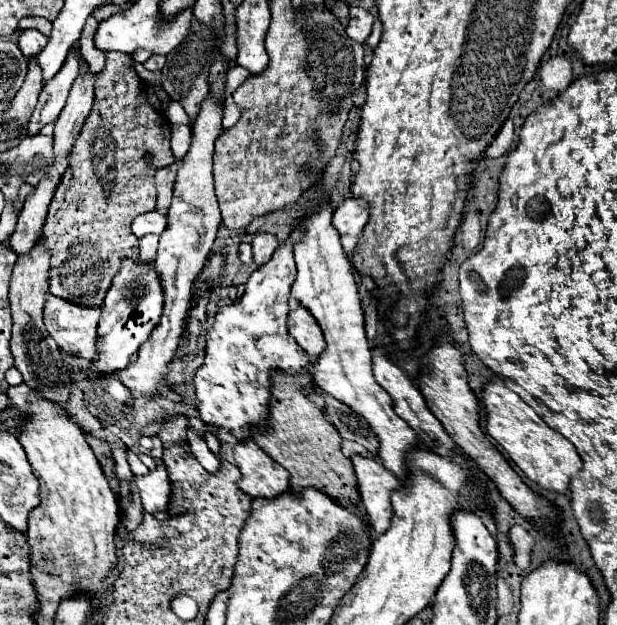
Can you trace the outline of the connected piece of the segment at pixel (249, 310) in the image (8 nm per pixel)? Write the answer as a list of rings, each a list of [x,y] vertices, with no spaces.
[[[300,227],[288,233],[272,259],[250,275],[244,295],[236,303],[218,309],[216,323],[206,333],[206,359],[194,375],[196,407],[204,423],[224,427],[232,431],[236,439],[250,437],[250,429],[264,423],[270,401],[270,371],[284,369],[288,373],[296,373],[298,369],[308,369],[312,363],[286,331],[290,287],[292,279],[296,279],[292,247],[300,237],[304,237],[304,229]]]

